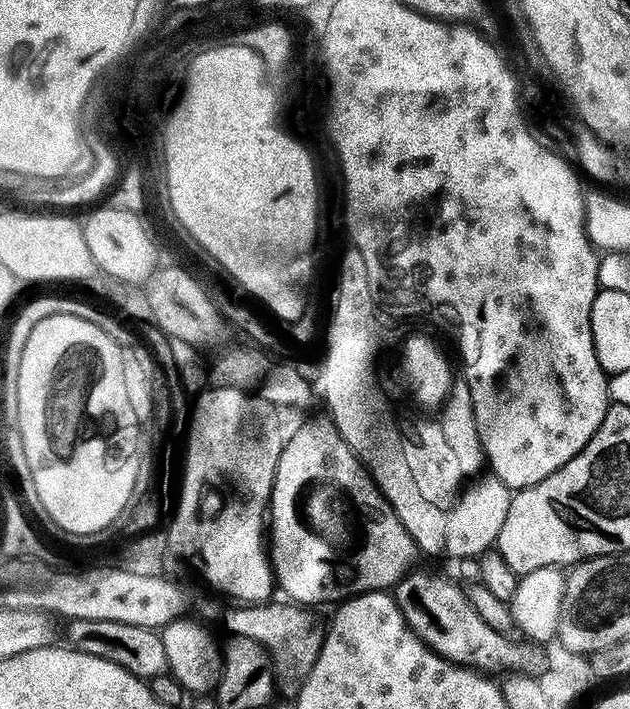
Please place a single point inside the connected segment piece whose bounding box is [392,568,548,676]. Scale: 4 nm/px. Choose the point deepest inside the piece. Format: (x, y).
(438, 610)

